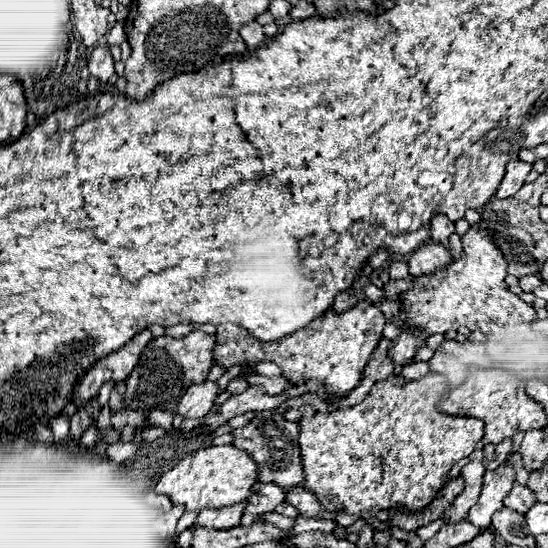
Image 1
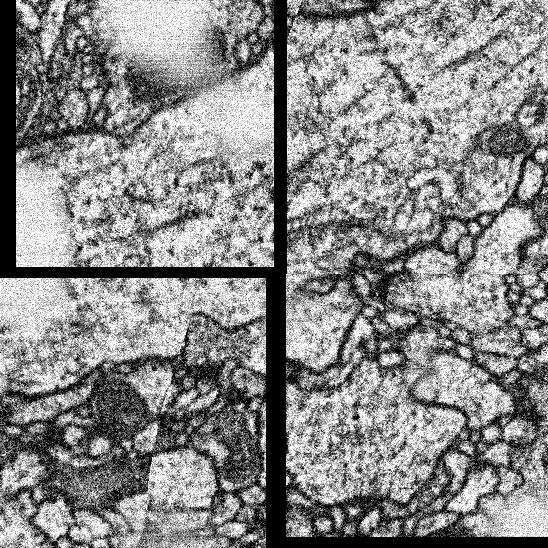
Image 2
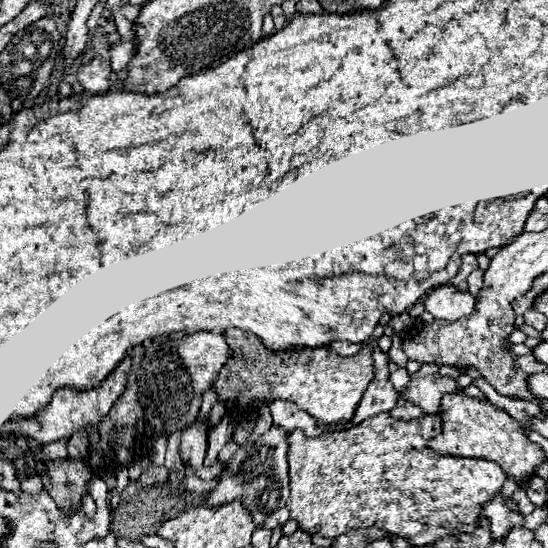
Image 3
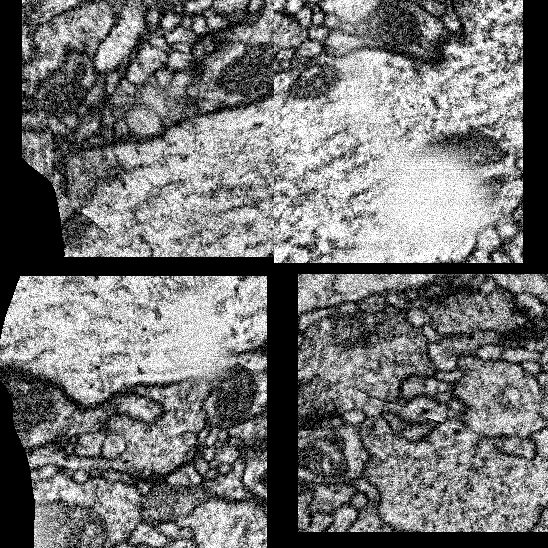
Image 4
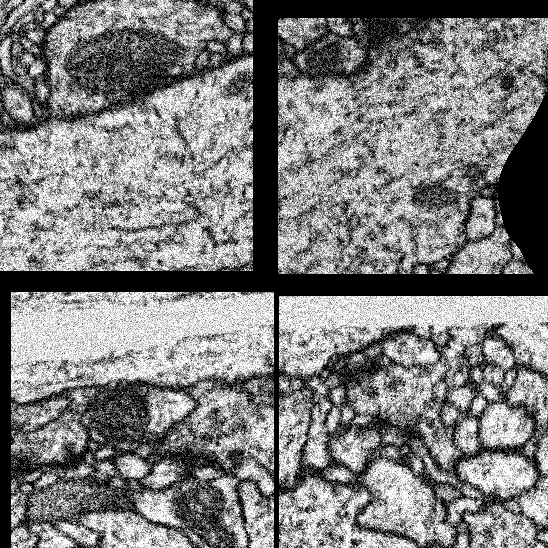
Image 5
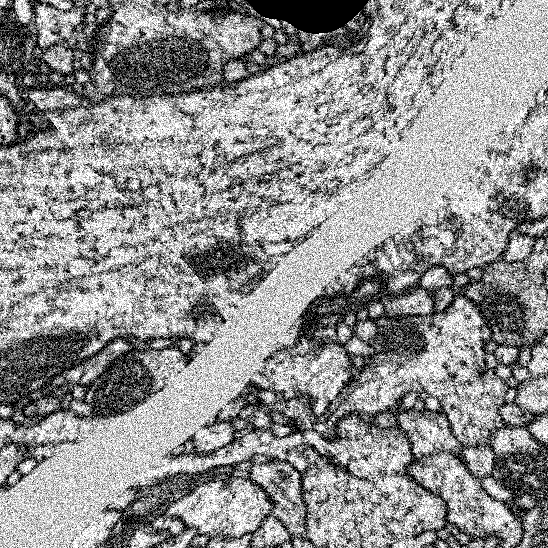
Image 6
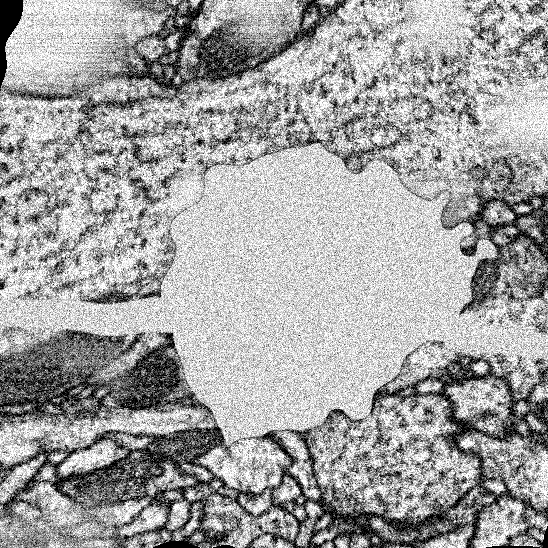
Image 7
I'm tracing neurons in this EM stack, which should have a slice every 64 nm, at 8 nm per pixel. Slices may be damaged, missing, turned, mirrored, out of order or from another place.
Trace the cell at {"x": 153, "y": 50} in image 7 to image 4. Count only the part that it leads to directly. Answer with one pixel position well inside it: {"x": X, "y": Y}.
{"x": 144, "y": 123}

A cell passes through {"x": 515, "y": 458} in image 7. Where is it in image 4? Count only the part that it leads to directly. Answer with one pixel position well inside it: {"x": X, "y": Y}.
{"x": 503, "y": 402}

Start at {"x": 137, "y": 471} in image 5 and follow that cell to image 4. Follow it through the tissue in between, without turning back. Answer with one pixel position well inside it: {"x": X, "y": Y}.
{"x": 226, "y": 455}

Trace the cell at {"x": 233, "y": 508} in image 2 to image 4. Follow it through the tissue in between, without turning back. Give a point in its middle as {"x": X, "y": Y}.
{"x": 344, "y": 517}

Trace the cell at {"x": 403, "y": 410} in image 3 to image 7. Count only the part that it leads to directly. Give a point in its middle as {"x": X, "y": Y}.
{"x": 429, "y": 387}

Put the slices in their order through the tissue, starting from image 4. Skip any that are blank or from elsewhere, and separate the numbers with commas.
4, 5, 3, 2, 1, 6, 7

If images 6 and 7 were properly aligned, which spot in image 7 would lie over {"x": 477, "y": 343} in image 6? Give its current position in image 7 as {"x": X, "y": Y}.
{"x": 541, "y": 279}

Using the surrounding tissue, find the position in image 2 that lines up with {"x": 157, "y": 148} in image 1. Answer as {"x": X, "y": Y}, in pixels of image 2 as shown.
{"x": 140, "y": 179}

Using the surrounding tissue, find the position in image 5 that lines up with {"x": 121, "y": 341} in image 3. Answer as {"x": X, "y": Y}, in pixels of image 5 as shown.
{"x": 69, "y": 381}

